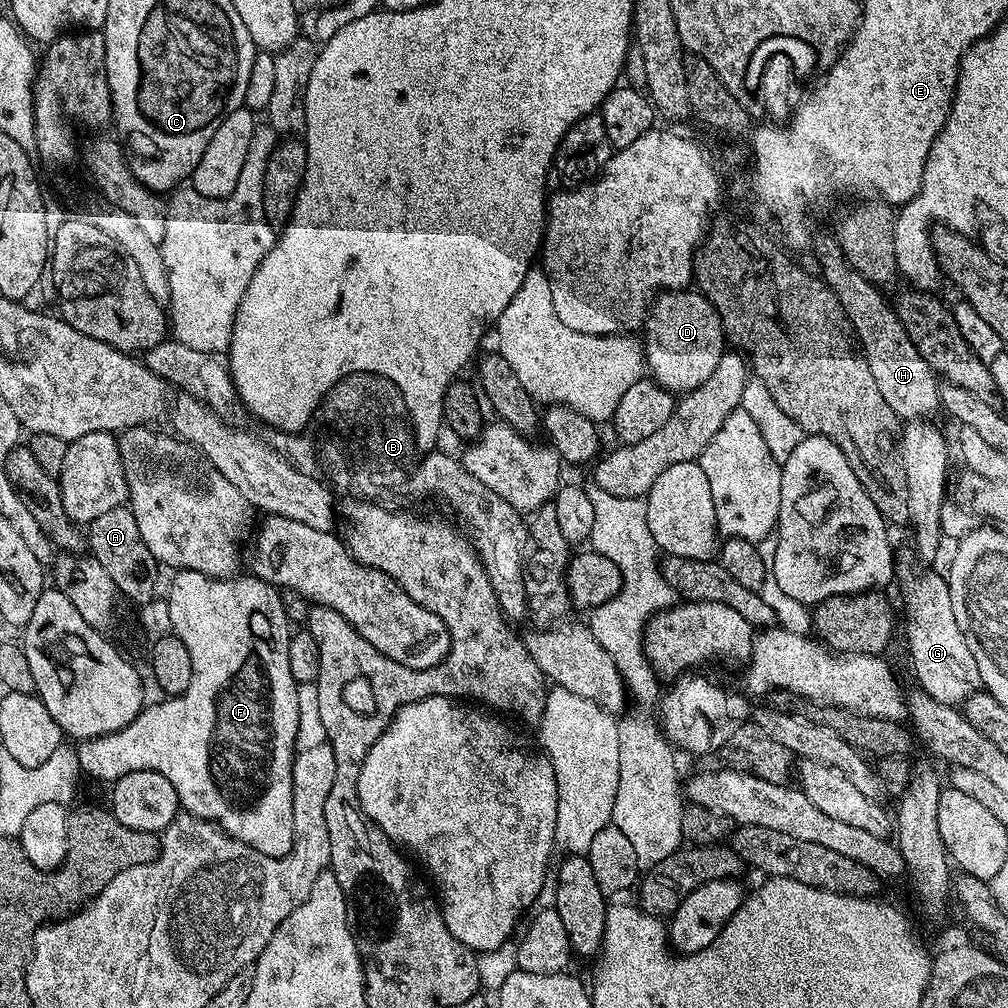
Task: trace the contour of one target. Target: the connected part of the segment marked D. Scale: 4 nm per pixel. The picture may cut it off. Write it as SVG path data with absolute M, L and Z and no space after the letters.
M665 290L656 297L648 314L646 321L646 329L648 333L643 333L642 339L644 341L644 359L646 361L647 371L650 373L651 379L655 380L657 384L661 384L663 388L667 388L673 394L683 394L694 390L702 382L706 382L706 378L710 378L710 374L714 374L714 368L718 366L718 362L724 357L726 351L726 337L724 335L724 327L720 324L720 315L717 314L714 306L705 296L700 295L696 290Z

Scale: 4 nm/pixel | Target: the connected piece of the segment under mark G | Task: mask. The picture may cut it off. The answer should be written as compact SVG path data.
M911 547L899 549L894 564L894 576L900 579L904 591L904 620L908 623L908 656L912 659L912 672L919 689L943 704L963 705L982 685L978 674L978 662L966 643L966 634L954 618L954 602L950 602L950 586L943 575L931 572L918 559Z

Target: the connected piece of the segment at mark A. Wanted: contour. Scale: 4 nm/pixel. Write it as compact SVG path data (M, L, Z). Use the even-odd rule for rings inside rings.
M131 507L115 508L110 514L101 514L86 526L86 548L93 560L102 562L102 570L110 574L117 593L126 596L130 603L143 606L157 599L156 571L158 565L154 554L150 554L150 546L142 542L142 534L138 534L138 522L134 518Z

